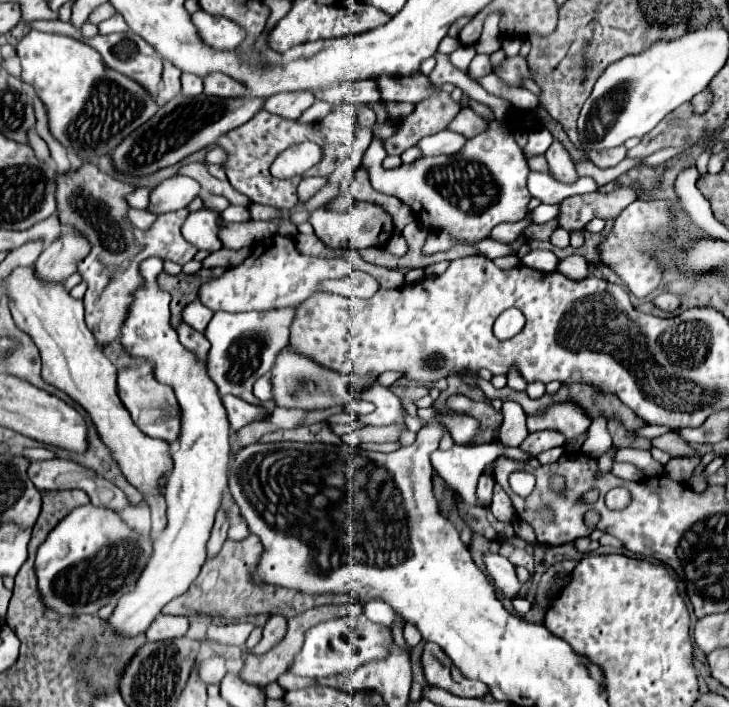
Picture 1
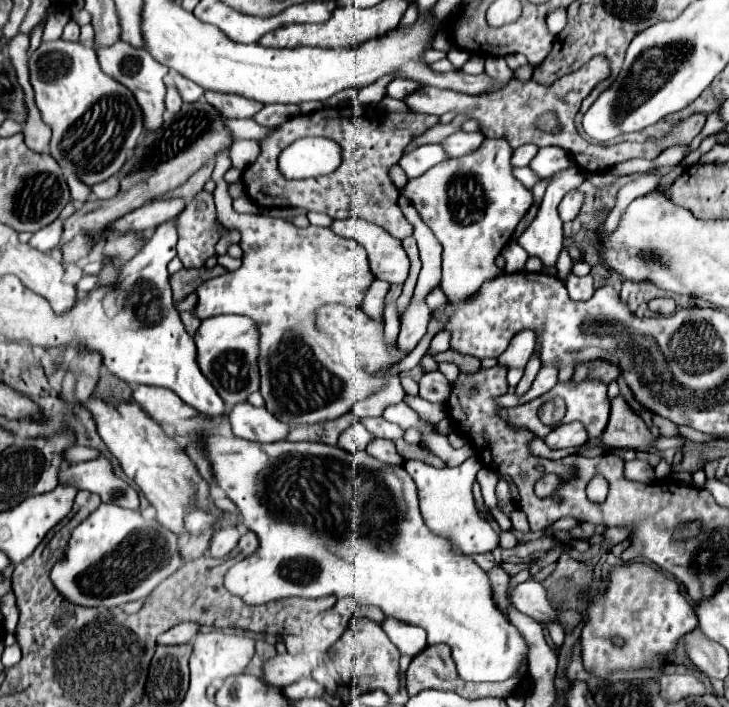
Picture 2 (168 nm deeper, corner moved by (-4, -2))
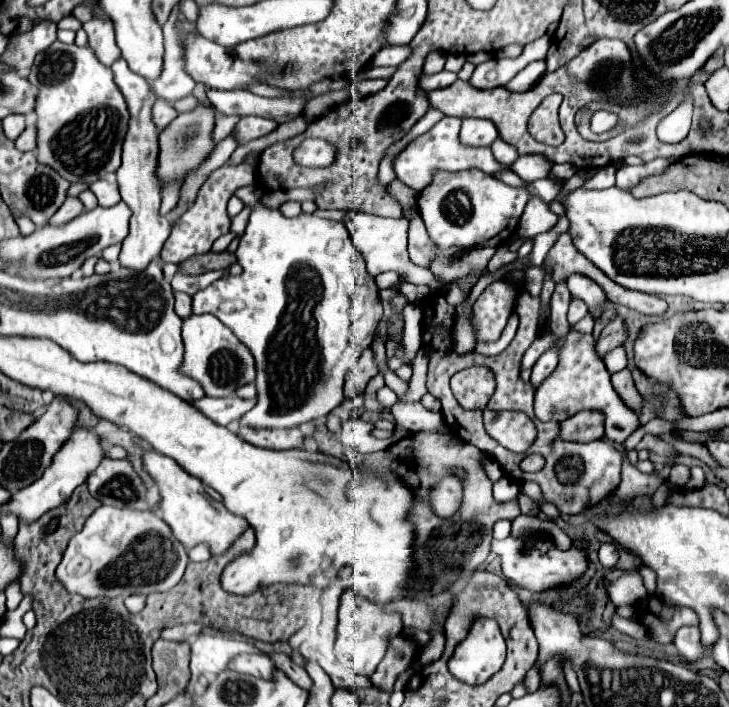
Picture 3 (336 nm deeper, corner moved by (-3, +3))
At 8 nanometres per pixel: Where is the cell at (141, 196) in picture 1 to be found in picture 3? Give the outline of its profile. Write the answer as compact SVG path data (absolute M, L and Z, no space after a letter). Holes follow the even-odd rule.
M98 180L92 183L89 189L95 194L99 206L114 206L121 200L117 183L108 184L107 181ZM96 186L98 186L98 190L96 190Z

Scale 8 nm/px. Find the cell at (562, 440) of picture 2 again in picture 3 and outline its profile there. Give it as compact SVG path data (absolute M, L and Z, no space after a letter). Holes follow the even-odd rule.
M584 410L560 424L562 440L588 442L604 436L604 414L598 410Z

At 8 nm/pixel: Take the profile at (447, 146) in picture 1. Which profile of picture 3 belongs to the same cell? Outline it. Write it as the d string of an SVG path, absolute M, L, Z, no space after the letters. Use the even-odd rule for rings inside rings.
M466 118L462 122L460 138L468 146L490 146L498 138L498 130L492 120L484 118Z

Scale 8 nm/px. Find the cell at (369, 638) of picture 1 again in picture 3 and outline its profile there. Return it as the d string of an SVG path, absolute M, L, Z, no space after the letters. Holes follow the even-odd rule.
M238 654L230 660L230 668L256 678L272 676L274 662L266 654Z

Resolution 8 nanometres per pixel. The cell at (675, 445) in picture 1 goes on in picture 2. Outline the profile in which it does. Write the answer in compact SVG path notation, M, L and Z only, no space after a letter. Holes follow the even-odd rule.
M615 397L611 401L609 423L599 439L609 449L615 447L649 449L657 441L657 435L653 435L649 427L643 423L643 419L629 409L623 397Z

